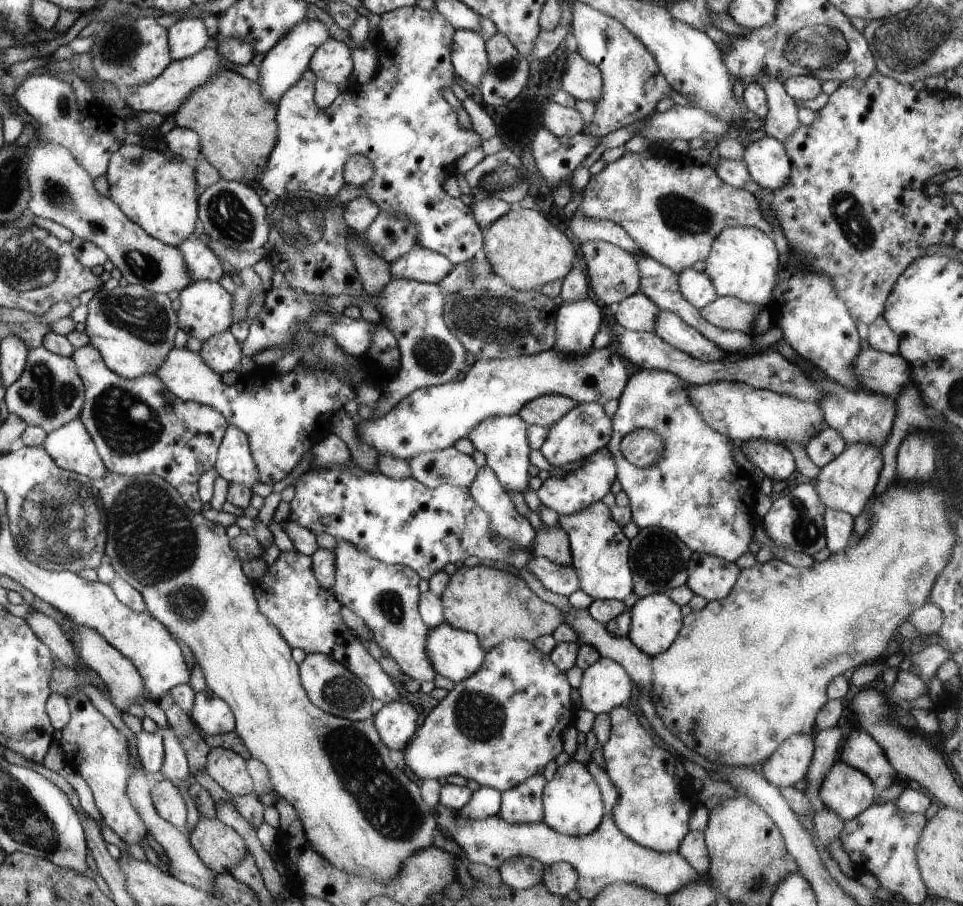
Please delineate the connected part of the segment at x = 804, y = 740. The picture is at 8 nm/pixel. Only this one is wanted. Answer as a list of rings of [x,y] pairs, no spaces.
[[[813,734],[790,737],[762,766],[762,775],[778,790],[786,790],[806,778],[814,756]]]

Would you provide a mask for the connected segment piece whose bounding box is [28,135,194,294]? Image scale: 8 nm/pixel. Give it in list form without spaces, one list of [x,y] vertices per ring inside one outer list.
[[[38,135],[34,136],[29,144],[30,202],[28,202],[28,209],[32,212],[32,215],[52,220],[72,231],[74,237],[82,238],[82,240],[98,246],[112,261],[114,267],[120,270],[129,285],[142,286],[152,293],[168,294],[173,290],[182,291],[188,287],[188,284],[194,282],[188,274],[184,256],[182,256],[178,247],[163,244],[160,240],[155,240],[152,236],[149,236],[140,226],[128,219],[128,216],[120,210],[118,204],[112,202],[109,197],[99,194],[98,190],[95,190],[93,180],[88,176],[88,172],[78,164],[66,148],[58,146],[56,142],[42,140],[42,138],[38,138]]]

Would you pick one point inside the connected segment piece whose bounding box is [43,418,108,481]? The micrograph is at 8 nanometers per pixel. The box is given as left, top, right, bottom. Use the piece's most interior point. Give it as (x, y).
(72, 448)

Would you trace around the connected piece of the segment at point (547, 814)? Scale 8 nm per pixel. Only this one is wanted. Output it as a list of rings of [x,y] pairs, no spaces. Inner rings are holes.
[[[569,761],[558,766],[554,778],[547,782],[543,791],[543,818],[548,827],[554,828],[559,834],[587,836],[599,829],[604,819],[605,805],[596,780],[588,772],[588,768],[580,762]]]

